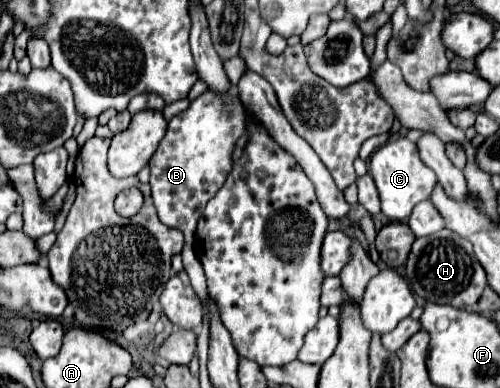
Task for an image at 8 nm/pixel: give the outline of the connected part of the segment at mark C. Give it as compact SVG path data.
M391 137L385 145L373 151L369 159L369 173L375 179L379 199L381 199L381 213L391 221L407 221L413 207L425 199L429 199L437 177L425 163L419 159L417 145L405 137Z

